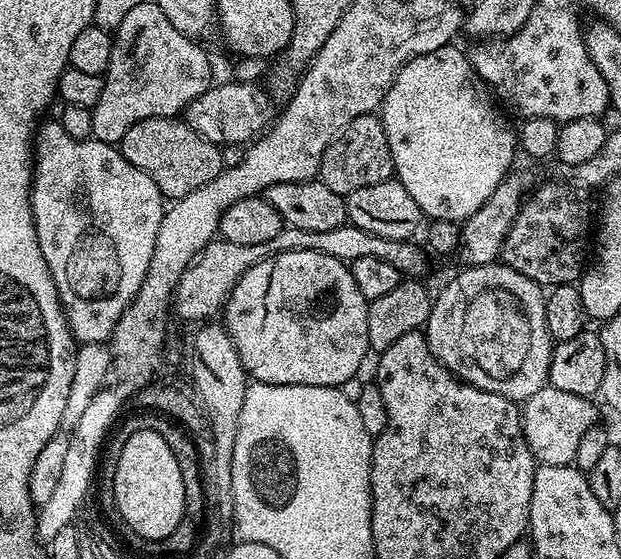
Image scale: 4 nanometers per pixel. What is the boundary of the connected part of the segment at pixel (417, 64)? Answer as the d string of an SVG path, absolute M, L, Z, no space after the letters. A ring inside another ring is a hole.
M448 45L433 53L413 57L399 70L397 77L389 85L383 98L381 118L385 137L389 137L389 153L393 157L393 165L395 166L394 178L398 179L401 185L405 185L405 189L409 189L409 197L413 197L413 201L417 201L417 205L428 220L444 219L445 221L453 221L457 225L462 224L463 220L473 217L473 213L477 213L477 209L481 209L481 205L485 205L485 201L489 201L489 197L493 197L493 189L497 189L497 185L501 185L503 178L512 170L513 164L511 162L515 159L515 151L517 155L517 131L514 126L511 128L503 120L502 114L504 115L504 112L497 106L487 84L473 69L468 52L466 50L458 51L455 45Z

